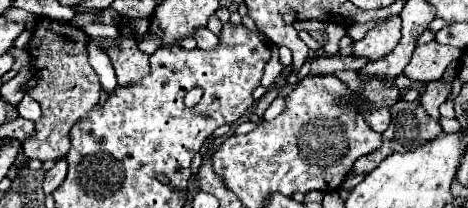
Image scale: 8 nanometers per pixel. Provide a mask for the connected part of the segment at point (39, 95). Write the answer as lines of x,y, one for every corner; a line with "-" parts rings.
40,18
36,22
28,44
34,74
30,80
34,80
36,86
28,88
28,82
24,82
22,90
42,106
42,116
36,122
34,136
22,144
28,158
38,158
42,162
50,158
64,158
70,150
70,128
98,104
102,84
88,62
88,44
90,36
72,22
58,22
52,18

